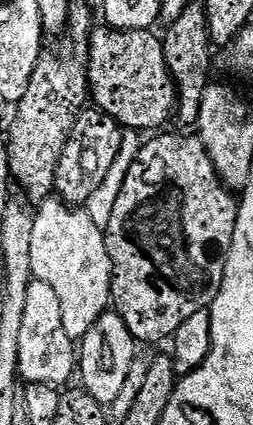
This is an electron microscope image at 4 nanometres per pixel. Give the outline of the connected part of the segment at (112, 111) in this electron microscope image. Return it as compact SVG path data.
M96 26L88 39L91 103L128 130L163 129L176 111L176 84L166 66L163 39L154 33L146 28L122 30Z

